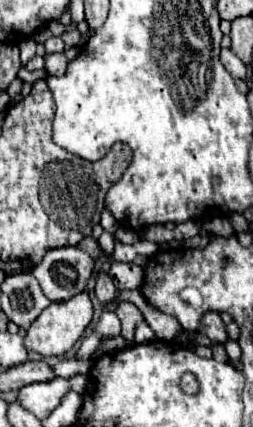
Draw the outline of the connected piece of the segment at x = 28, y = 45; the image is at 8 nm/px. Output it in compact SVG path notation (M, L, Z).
M27 38L19 44L20 60L23 64L35 56L35 48L37 48L37 42L33 38Z

